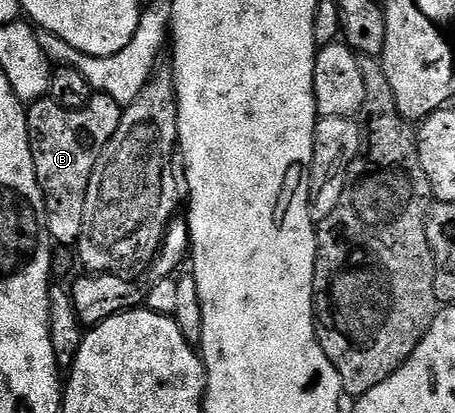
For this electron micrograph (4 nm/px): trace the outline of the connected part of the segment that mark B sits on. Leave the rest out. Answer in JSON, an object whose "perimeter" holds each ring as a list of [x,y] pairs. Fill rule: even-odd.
{"perimeter":[[[101,93],[91,94],[80,109],[68,109],[55,99],[35,99],[26,107],[30,148],[42,196],[46,202],[48,233],[55,244],[70,249],[75,246],[84,225],[84,201],[88,181],[100,153],[112,141],[122,120],[121,102]]]}

